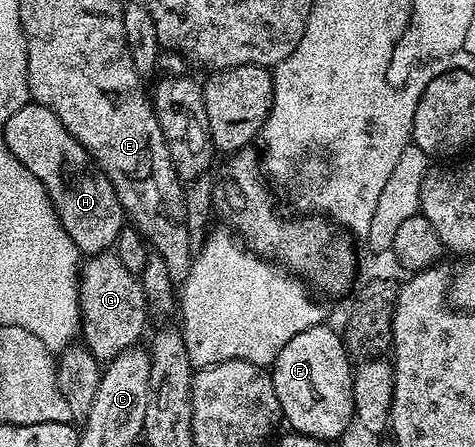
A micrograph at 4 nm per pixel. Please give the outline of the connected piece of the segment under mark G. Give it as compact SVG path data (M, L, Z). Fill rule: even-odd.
M114 251L90 257L77 276L79 282L79 323L82 343L100 362L110 362L117 354L140 343L149 313L139 277L121 263Z

